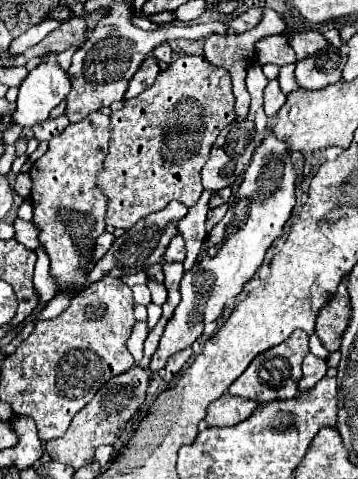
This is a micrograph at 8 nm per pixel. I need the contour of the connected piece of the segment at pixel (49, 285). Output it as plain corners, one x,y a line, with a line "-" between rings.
42,247
36,249
35,252
37,253
37,261
34,268
33,283
36,285
36,291
40,291
40,303
48,303
58,293
58,287
56,287
54,279
50,277
48,255

